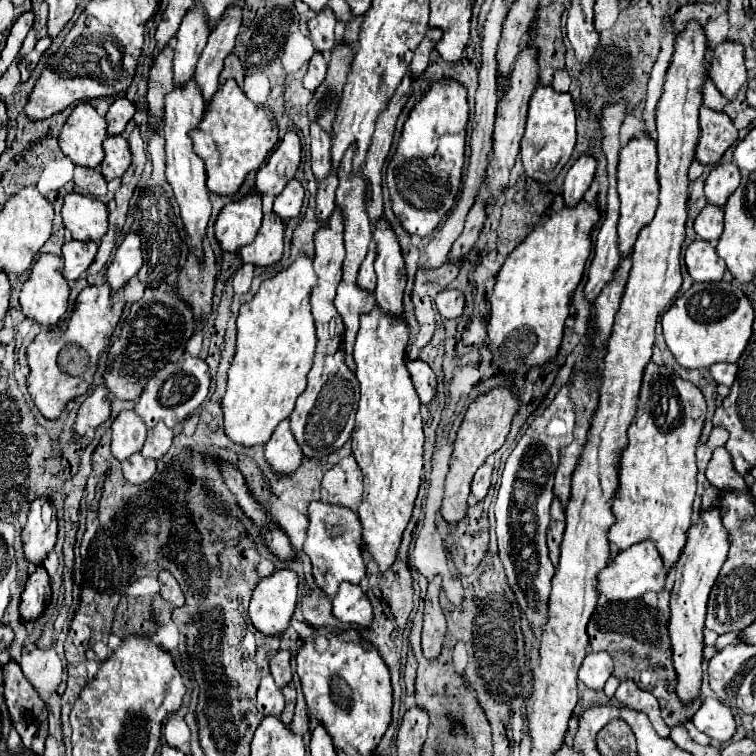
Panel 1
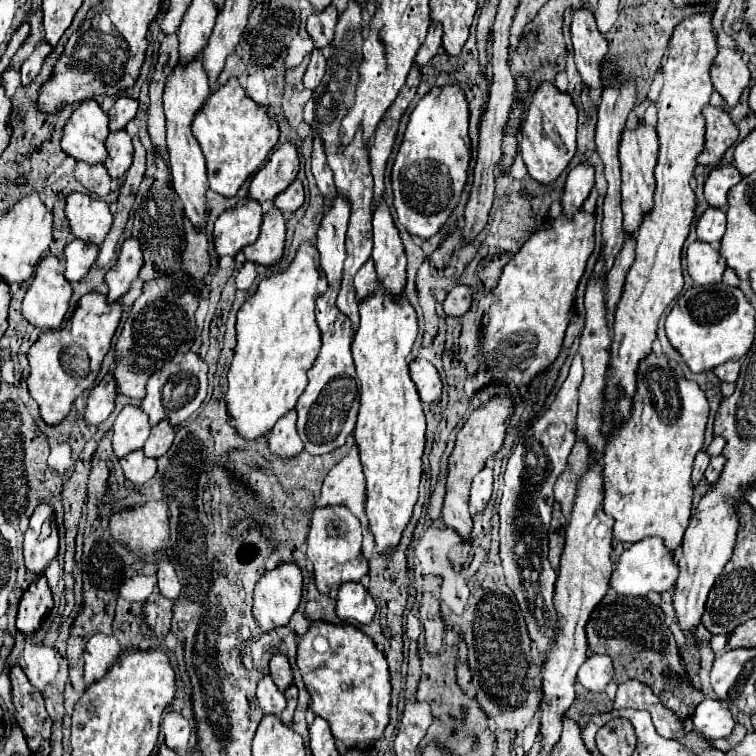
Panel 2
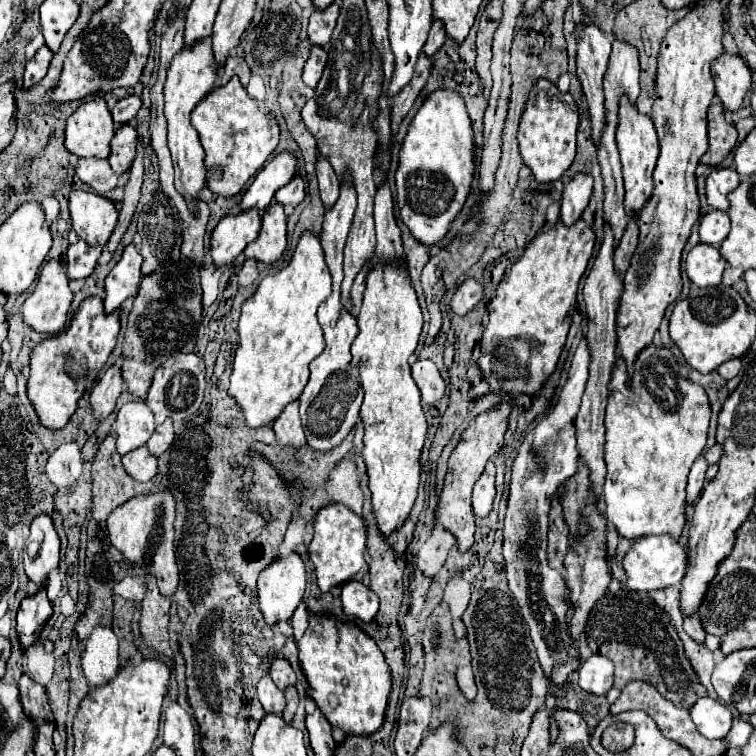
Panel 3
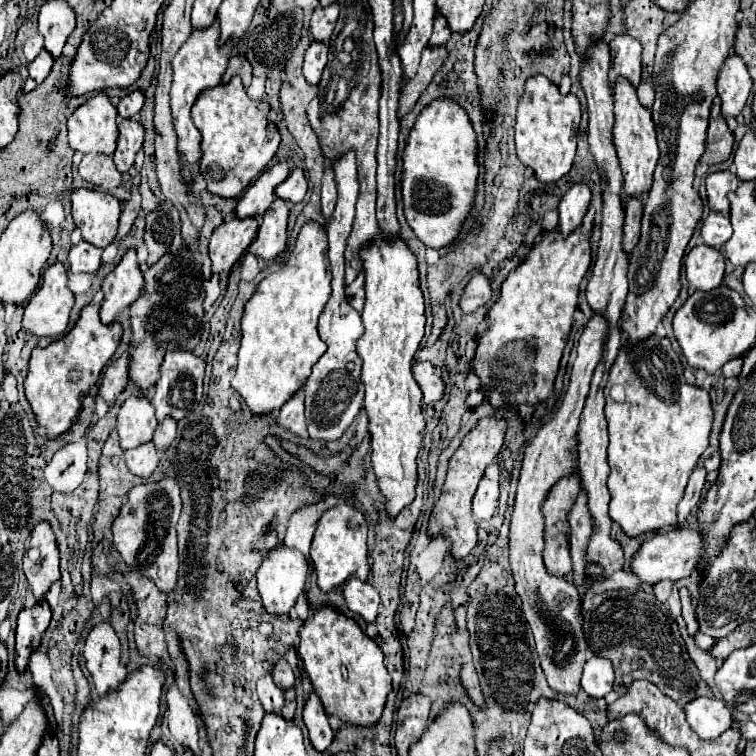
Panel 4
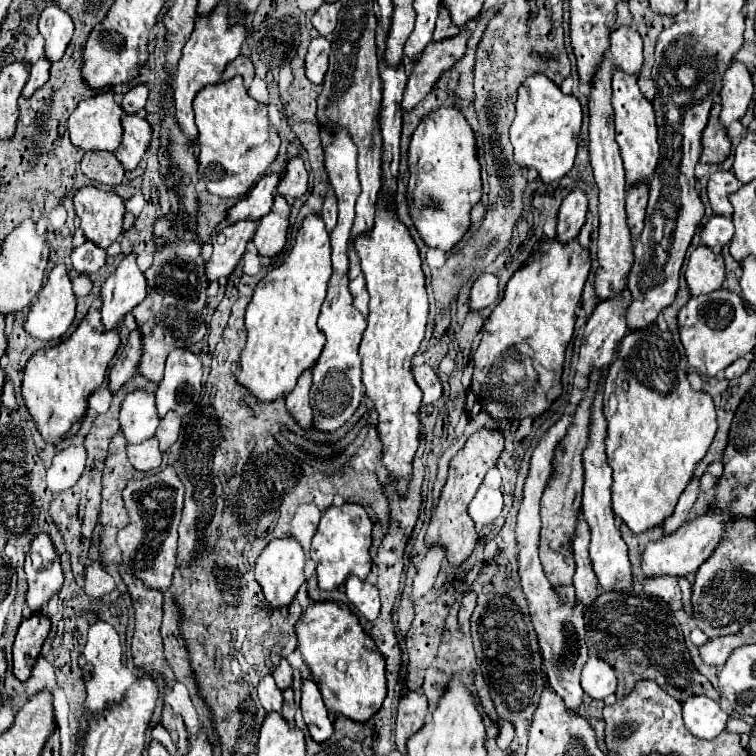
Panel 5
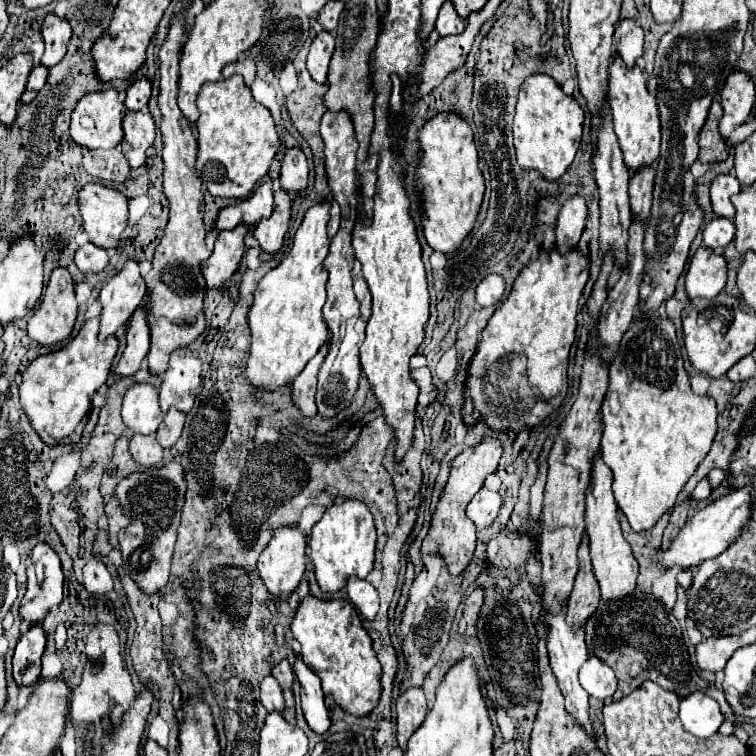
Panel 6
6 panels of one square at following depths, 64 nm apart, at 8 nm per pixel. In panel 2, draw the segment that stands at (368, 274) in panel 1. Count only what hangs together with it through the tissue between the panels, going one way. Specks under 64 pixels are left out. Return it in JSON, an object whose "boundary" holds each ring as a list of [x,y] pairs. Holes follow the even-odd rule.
{"boundary":[[[368,260],[368,262],[358,270],[358,274],[356,274],[356,278],[354,278],[356,298],[358,298],[358,300],[362,300],[364,296],[368,296],[368,294],[374,290],[376,280],[378,280],[378,278],[376,278],[374,262],[372,262],[372,260]]]}

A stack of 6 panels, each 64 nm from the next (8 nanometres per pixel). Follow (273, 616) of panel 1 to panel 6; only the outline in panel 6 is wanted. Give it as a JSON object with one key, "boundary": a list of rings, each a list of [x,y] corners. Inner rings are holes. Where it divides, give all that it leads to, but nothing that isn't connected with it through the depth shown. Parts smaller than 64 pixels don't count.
{"boundary":[[[294,526],[278,528],[258,558],[258,572],[274,594],[292,594],[304,576],[308,538]]]}

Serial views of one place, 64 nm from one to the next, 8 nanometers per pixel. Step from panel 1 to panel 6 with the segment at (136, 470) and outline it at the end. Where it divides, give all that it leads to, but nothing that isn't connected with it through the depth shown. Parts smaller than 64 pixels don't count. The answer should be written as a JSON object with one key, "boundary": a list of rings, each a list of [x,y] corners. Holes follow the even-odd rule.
{"boundary":[[[136,434],[130,440],[130,454],[144,466],[156,466],[162,460],[162,446],[156,442],[156,434]]]}

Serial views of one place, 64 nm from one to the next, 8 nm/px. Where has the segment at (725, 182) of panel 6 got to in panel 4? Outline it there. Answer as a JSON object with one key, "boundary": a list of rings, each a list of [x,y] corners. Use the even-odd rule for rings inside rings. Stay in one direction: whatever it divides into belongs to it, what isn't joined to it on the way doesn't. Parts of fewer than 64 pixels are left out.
{"boundary":[[[730,170],[724,172],[712,172],[706,178],[706,190],[708,190],[708,204],[712,212],[720,212],[724,216],[730,214],[730,202],[726,198],[726,194],[730,190],[736,190],[740,184],[738,176],[732,174]]]}

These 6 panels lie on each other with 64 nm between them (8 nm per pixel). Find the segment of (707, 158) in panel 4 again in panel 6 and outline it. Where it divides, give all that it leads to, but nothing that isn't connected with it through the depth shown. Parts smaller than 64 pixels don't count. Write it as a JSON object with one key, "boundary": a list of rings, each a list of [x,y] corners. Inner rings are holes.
{"boundary":[[[714,100],[710,106],[706,124],[698,136],[698,144],[700,144],[698,160],[700,162],[720,162],[720,160],[726,160],[726,156],[728,156],[728,146],[718,132],[720,116],[722,116],[722,106],[720,106],[720,102]]]}

